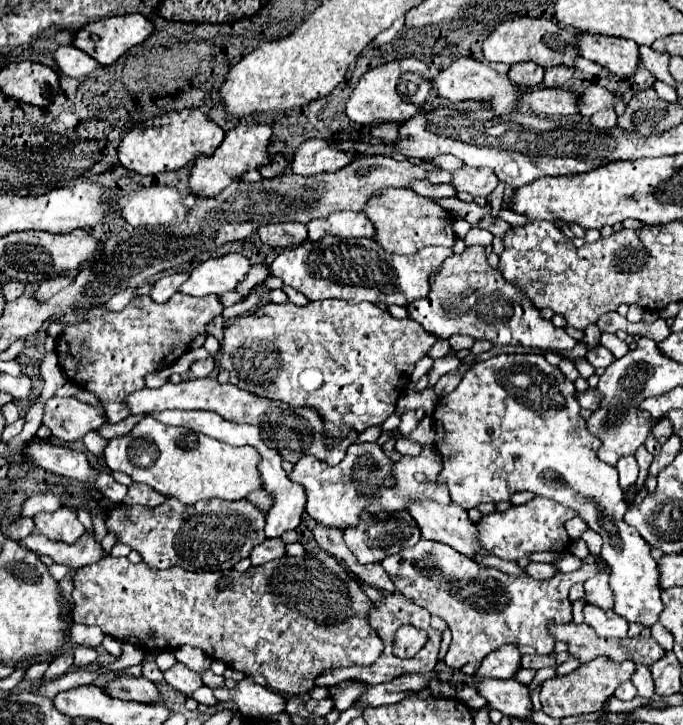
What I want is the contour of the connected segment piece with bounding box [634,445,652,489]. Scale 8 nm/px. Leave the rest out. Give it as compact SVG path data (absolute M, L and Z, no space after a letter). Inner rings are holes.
M642 445L638 451L636 451L636 461L638 461L638 465L640 465L640 477L638 477L638 481L636 481L636 489L640 489L642 487L642 483L644 483L644 479L646 479L646 475L648 475L648 467L650 467L650 463L652 463L652 455L646 451L646 447Z

